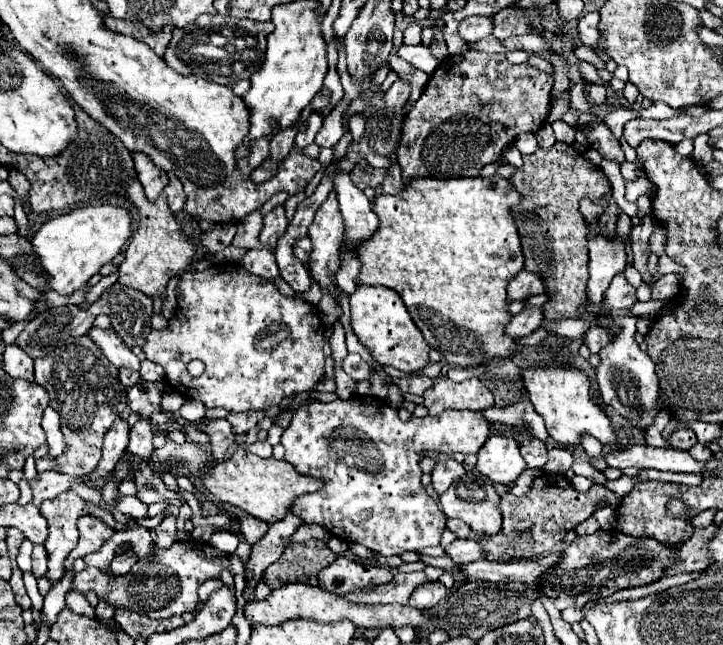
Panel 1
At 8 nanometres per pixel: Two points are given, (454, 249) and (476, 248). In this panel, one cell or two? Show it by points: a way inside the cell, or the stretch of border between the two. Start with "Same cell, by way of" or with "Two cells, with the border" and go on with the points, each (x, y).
Same cell, by way of (466, 244)

